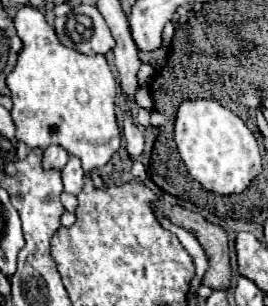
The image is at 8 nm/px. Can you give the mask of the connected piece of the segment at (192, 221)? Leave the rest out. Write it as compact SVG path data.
M173 206L169 220L175 226L181 226L197 236L207 258L209 270L203 276L203 284L213 290L227 290L231 286L231 266L229 266L229 244L227 232L221 226L207 222L201 214L191 212L183 206Z

